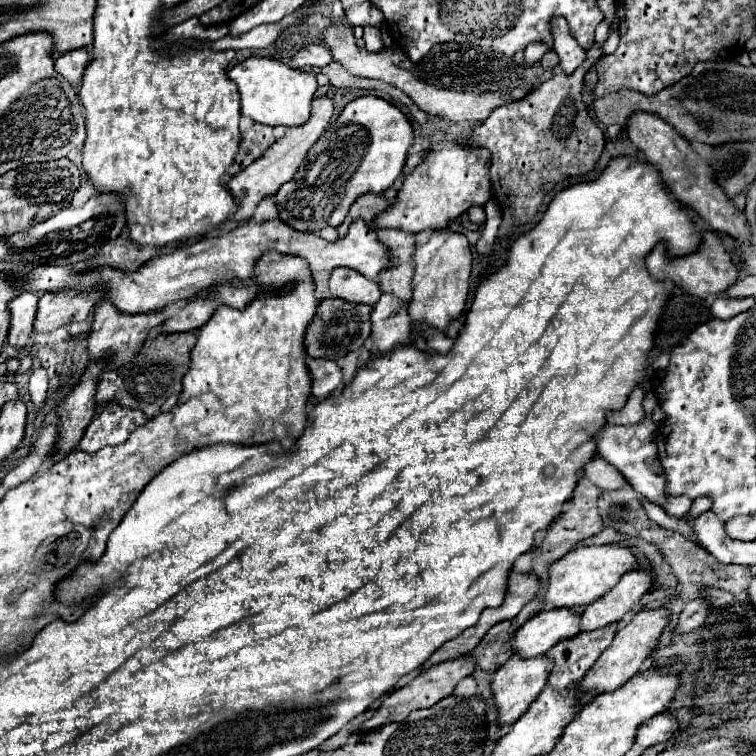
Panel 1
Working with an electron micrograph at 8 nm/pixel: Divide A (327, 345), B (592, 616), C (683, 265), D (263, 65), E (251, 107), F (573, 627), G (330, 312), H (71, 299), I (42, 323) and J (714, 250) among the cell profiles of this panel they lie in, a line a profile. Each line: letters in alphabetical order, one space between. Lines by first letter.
A G
B
C J
D E
F
H I

